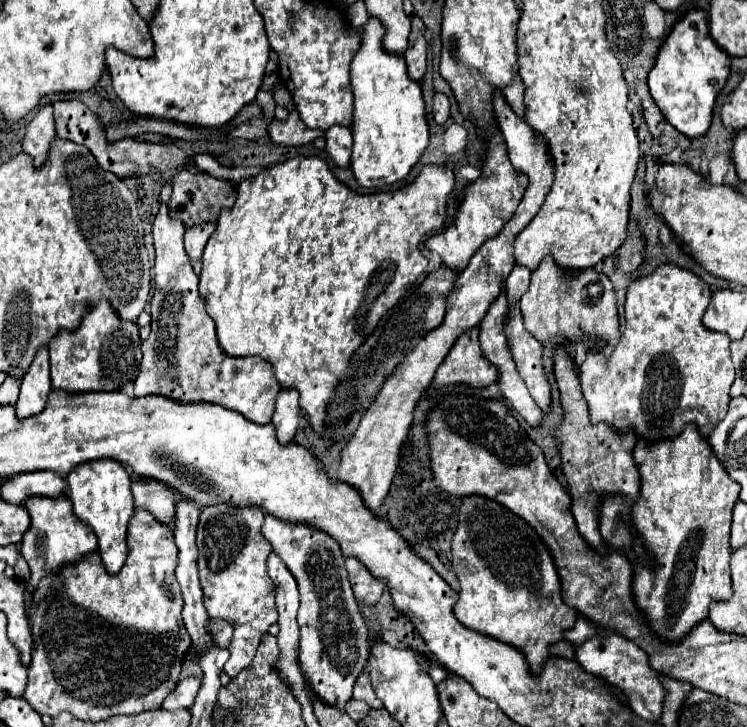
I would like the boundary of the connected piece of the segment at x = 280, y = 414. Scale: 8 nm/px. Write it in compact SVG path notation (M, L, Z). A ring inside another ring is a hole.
M282 390L276 400L276 412L272 418L276 426L276 436L280 444L294 442L300 424L300 406L298 406L298 392L296 390Z

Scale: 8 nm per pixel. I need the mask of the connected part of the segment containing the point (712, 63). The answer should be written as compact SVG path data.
M692 8L674 24L672 32L662 42L656 54L656 64L648 74L648 86L666 120L684 136L698 138L710 128L714 100L726 84L728 74L730 56L710 38L706 12Z

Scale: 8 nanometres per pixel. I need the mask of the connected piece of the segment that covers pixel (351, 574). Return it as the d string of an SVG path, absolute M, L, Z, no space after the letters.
M346 558L346 570L348 578L352 584L352 590L356 592L356 598L360 604L376 604L376 600L382 596L386 590L386 580L374 578L368 568L356 560L356 558Z

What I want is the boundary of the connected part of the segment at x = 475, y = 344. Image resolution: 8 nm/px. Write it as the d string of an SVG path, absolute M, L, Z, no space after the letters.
M476 328L464 332L460 340L456 340L450 354L440 364L432 388L448 386L448 384L466 384L470 388L486 388L496 382L496 366L488 364L480 352L480 342L476 336Z

